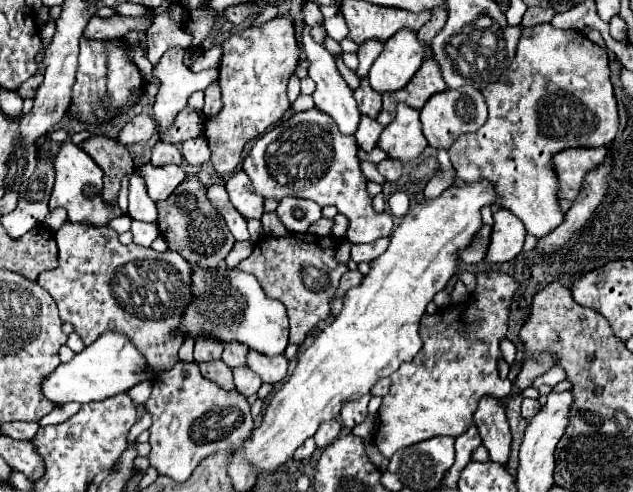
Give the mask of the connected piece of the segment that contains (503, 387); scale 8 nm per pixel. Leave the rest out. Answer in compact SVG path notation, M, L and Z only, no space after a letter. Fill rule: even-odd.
M498 271L480 273L478 287L465 304L450 305L446 312L424 315L420 321L422 349L410 363L392 373L392 387L378 409L378 431L374 443L384 457L392 457L408 445L450 435L460 437L474 423L472 415L482 395L506 397L512 383L500 379L496 359L500 357L500 339L508 327L508 305L516 291L516 281ZM470 309L470 323L465 316Z

